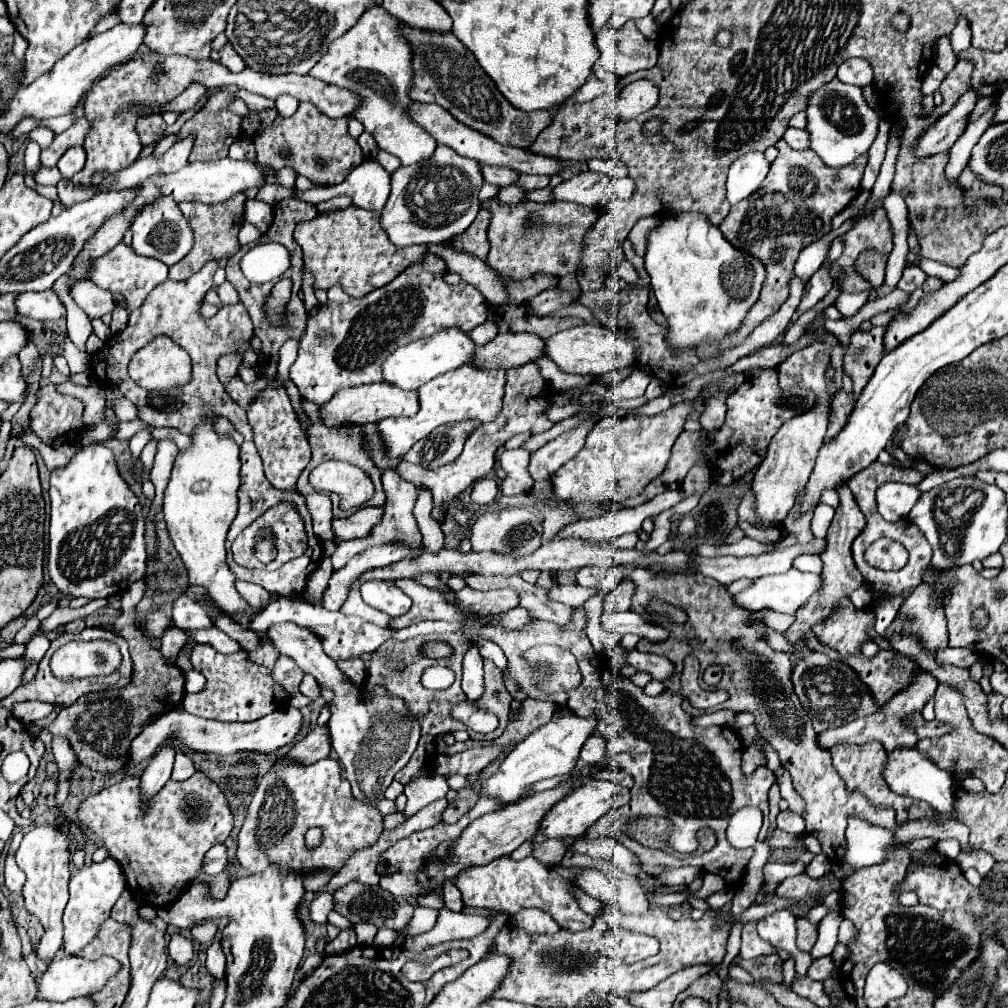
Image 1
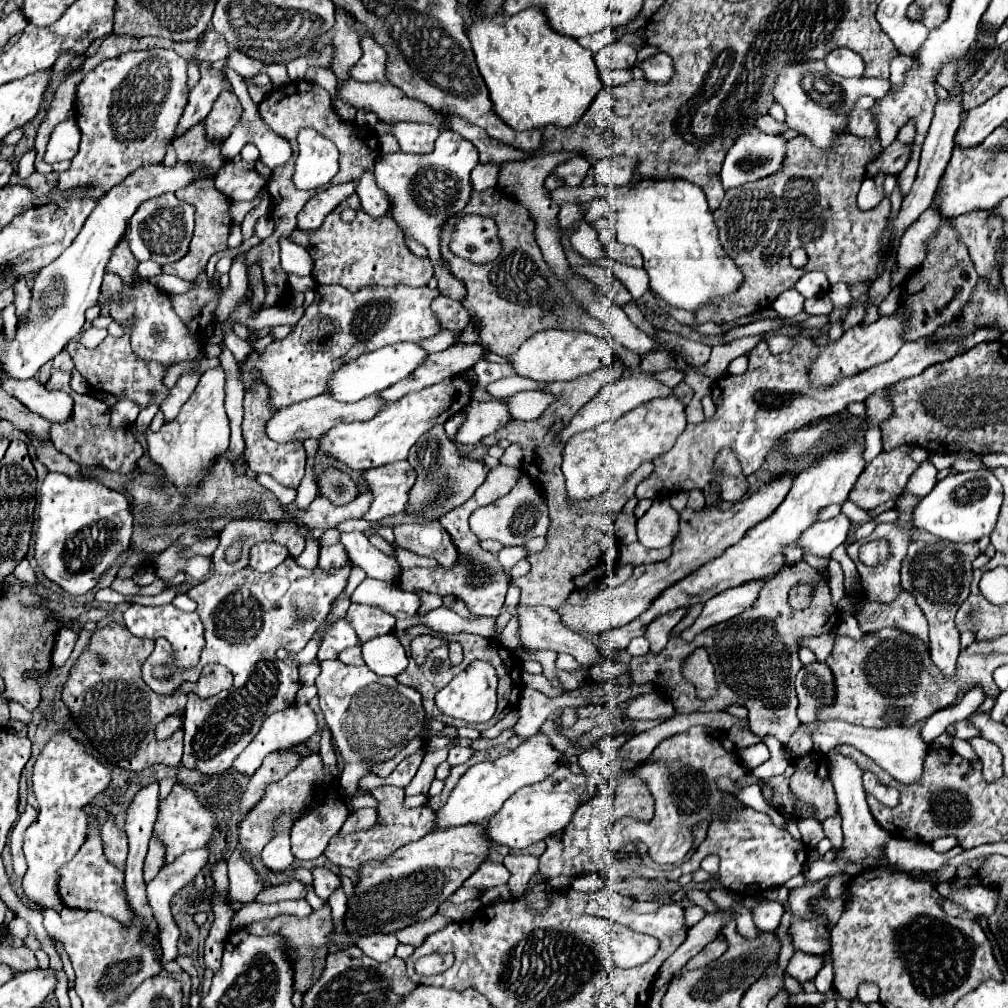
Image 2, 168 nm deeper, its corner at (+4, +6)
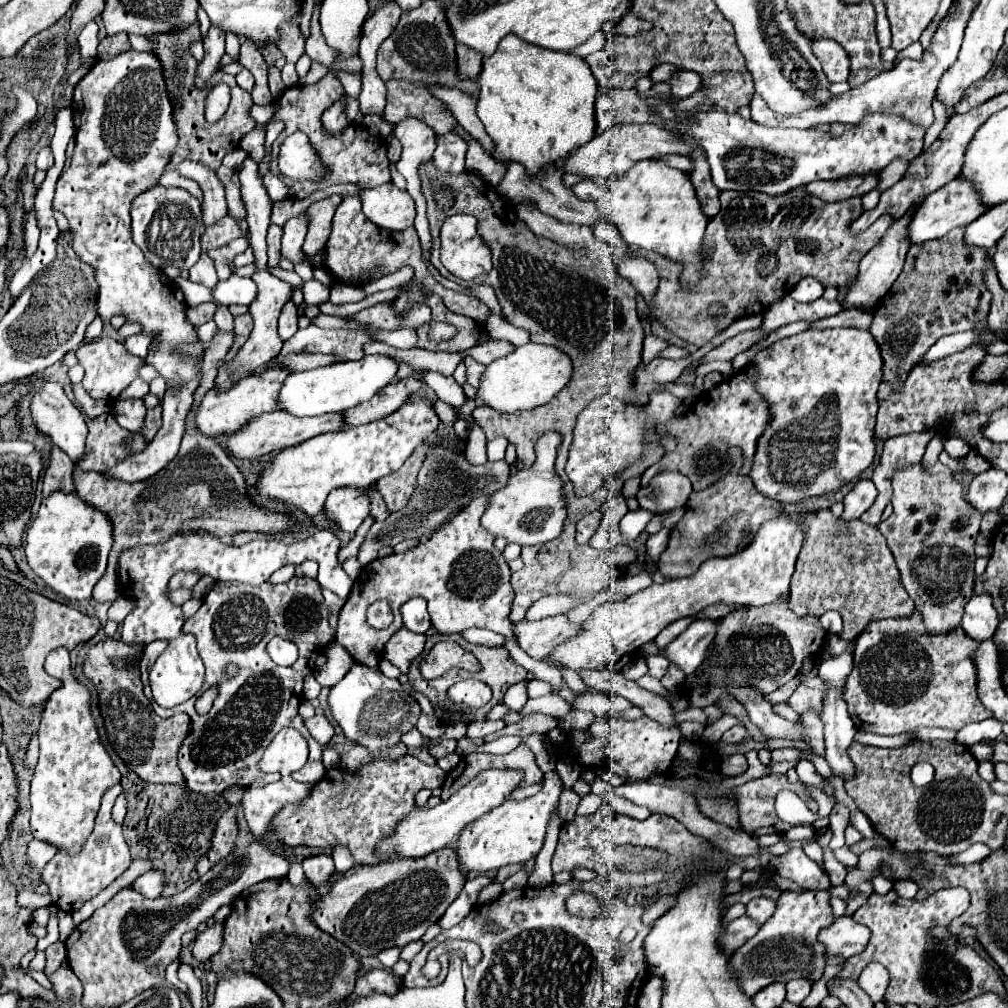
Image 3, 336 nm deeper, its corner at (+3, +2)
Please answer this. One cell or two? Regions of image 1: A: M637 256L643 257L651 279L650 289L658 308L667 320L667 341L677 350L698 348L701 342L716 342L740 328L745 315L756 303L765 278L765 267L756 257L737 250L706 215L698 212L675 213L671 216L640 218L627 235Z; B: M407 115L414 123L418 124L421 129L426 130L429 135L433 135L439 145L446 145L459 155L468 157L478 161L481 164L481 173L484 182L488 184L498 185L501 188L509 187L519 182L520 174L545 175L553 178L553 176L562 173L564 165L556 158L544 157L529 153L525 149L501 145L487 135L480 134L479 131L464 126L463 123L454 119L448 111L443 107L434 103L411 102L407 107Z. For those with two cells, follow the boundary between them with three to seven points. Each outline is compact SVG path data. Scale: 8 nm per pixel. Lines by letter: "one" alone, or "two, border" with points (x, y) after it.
A: two, border (662, 217), (647, 233), (643, 258)
B: two, border (481, 165), (507, 166), (513, 168), (519, 174)

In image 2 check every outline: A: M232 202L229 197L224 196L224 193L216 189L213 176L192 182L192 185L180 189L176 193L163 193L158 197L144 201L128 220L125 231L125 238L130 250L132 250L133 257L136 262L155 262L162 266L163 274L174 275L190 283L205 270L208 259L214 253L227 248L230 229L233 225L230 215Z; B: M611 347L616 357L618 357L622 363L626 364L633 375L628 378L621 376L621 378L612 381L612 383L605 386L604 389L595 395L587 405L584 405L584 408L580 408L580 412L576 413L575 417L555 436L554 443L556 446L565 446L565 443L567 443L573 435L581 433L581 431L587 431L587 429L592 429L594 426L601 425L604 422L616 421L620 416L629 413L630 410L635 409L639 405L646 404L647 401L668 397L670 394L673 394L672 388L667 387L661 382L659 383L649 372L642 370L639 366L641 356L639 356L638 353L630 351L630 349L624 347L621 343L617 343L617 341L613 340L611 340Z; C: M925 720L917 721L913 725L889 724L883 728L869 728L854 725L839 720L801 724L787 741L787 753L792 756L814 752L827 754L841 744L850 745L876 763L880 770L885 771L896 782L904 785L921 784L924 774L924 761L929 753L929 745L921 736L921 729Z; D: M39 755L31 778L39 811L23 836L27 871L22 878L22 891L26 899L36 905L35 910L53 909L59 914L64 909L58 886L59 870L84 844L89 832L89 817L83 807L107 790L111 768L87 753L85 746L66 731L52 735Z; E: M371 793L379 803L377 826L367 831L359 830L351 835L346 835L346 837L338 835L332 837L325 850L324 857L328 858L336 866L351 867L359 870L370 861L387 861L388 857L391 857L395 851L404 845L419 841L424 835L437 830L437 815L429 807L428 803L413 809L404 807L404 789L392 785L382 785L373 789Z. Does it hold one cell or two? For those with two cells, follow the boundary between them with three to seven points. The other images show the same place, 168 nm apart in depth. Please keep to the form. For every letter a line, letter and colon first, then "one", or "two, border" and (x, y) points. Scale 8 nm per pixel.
A: two, border (175, 193), (194, 209), (194, 228), (187, 251), (178, 260), (162, 266)
B: one
C: two, border (819, 722), (811, 733), (813, 749)
D: one
E: one

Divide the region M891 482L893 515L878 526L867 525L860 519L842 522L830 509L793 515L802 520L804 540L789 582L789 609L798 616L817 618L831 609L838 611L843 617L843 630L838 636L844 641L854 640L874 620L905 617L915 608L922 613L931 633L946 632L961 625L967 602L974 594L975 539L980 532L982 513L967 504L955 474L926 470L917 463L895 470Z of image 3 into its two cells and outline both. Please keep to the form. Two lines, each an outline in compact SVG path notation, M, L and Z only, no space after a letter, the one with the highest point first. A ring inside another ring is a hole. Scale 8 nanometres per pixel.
M917 463L895 470L891 482L893 515L879 522L878 529L893 554L901 583L918 612L922 613L926 629L937 634L956 628L961 625L967 602L974 594L975 539L980 532L982 513L967 504L964 489L951 471L937 473Z
M821 509L808 511L807 514L793 515L794 518L800 517L802 520L804 540L797 555L792 581L789 582L791 593L788 606L798 616L816 616L817 618L831 609L838 611L843 617L843 630L838 633L838 636L850 642L874 620L908 616L914 612L916 605L901 583L893 554L878 526L867 525L860 519L842 522L840 517L836 517L831 512L830 509Z

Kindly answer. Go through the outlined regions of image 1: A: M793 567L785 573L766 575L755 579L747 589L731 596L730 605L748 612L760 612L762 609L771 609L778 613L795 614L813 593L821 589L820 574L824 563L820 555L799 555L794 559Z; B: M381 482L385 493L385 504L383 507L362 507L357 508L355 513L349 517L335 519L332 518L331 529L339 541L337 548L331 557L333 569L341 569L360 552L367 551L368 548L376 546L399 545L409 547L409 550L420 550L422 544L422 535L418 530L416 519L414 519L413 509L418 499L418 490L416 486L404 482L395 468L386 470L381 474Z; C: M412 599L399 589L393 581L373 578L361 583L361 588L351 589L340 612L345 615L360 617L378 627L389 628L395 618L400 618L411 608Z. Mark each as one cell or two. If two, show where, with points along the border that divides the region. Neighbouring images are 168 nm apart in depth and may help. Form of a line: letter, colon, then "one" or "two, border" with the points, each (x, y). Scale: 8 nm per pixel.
A: two, border (793, 567), (806, 571), (819, 575)
B: two, border (383, 507), (379, 520), (367, 534), (358, 538), (339, 541)
C: two, border (361, 588), (360, 596), (369, 606), (378, 611), (383, 611), (393, 619)

